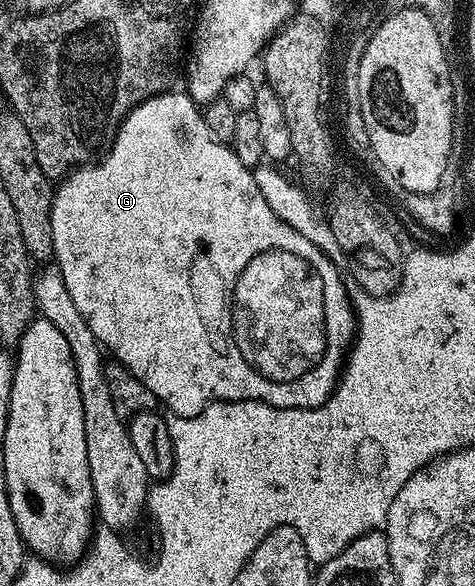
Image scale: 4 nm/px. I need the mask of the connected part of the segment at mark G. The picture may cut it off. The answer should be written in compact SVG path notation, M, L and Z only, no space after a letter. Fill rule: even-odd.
M169 91L169 92L167 92L167 93L159 93L159 94L158 94L158 96L156 96L156 97L147 97L147 99L145 99L145 100L144 100L144 101L143 101L143 102L142 102L142 104L141 104L141 105L135 105L135 106L134 106L134 108L132 108L132 110L130 110L130 112L129 112L129 113L127 113L127 114L126 114L126 116L124 116L124 122L123 122L123 123L122 123L122 124L120 124L120 130L119 130L119 131L117 131L117 133L116 133L116 136L115 136L115 137L113 137L113 139L112 139L112 143L111 143L111 146L110 146L110 148L109 148L109 149L108 149L108 150L107 150L107 152L105 152L105 153L104 153L104 154L103 154L103 156L101 156L101 157L100 157L100 158L99 158L99 160L97 160L97 161L96 161L96 162L95 162L95 163L89 163L89 164L86 164L86 165L82 165L82 166L80 166L80 168L79 168L79 169L73 169L73 170L72 170L72 172L71 172L71 173L69 173L69 174L67 174L67 176L65 176L65 177L64 177L64 178L63 178L63 180L61 180L61 181L60 181L60 182L59 182L59 184L57 184L57 185L56 185L56 186L55 186L55 189L54 189L54 192L53 192L53 195L52 195L52 210L51 210L51 211L50 211L50 215L49 215L49 216L48 216L48 218L49 218L49 219L50 219L50 231L51 231L51 232L52 232L52 257L53 257L53 258L54 258L54 265L55 265L55 268L56 268L56 269L57 269L57 270L58 270L58 272L59 272L59 274L60 274L60 277L61 277L61 279L63 279L63 280L64 280L64 286L65 286L65 287L66 287L66 291L67 291L67 292L68 292L68 294L69 294L69 295L70 295L70 299L72 299L72 300L73 300L73 301L74 301L74 307L78 307L78 311L79 311L79 312L80 312L80 314L81 314L81 315L82 315L82 319L86 319L86 323L87 323L87 324L88 324L88 326L89 326L89 327L90 327L90 331L94 331L94 335L95 335L95 336L96 336L96 340L97 340L97 341L99 341L99 342L100 342L100 344L101 344L101 346L103 346L103 348L104 348L104 349L105 349L105 350L107 350L107 352L108 352L108 349L109 349L109 351L110 351L110 352L112 352L112 353L109 353L109 354L111 354L111 356L112 356L112 357L113 357L113 358L115 358L115 360L117 360L117 361L119 361L119 362L120 362L120 364L121 364L121 365L124 365L124 366L125 366L125 367L126 367L126 368L128 368L128 372L130 372L130 373L133 373L133 375L135 375L135 376L136 376L136 377L137 377L137 378L138 378L138 379L139 379L139 380L140 380L140 381L141 381L141 382L142 382L142 383L146 383L146 387L150 387L150 391L151 391L151 392L152 392L152 394L154 394L154 396L155 396L155 397L156 397L156 400L157 400L157 402L159 402L159 404L160 404L160 405L161 405L161 406L163 406L163 405L165 405L165 407L166 407L166 408L168 408L168 409L169 409L169 410L168 410L168 411L167 411L167 412L168 412L168 413L169 413L169 414L172 414L172 415L175 415L175 416L177 416L177 417L193 417L193 416L194 416L194 415L198 415L198 414L199 414L199 413L200 413L200 412L201 412L201 411L202 411L202 410L203 410L203 409L204 409L204 408L206 408L206 406L208 406L208 405L210 405L210 404L212 404L212 402L213 402L213 401L261 401L261 402L262 402L262 403L266 403L266 404L267 404L267 405L273 405L273 406L274 406L274 407L278 407L278 408L279 408L279 409L313 409L313 408L314 408L314 407L318 407L318 406L319 406L319 405L320 405L320 404L321 404L321 403L323 403L323 401L327 401L327 400L328 400L328 398L329 398L329 397L331 397L331 396L332 396L332 391L333 391L333 389L335 389L335 388L336 388L336 386L337 386L337 384L338 384L338 377L337 377L337 374L336 374L336 373L335 373L335 372L334 372L334 373L333 373L333 374L332 374L332 373L328 373L328 365L329 365L329 367L330 367L330 368L332 368L332 369L336 369L336 368L337 368L337 369L336 369L336 370L339 370L339 369L340 369L340 368L341 368L341 365L342 365L342 364L343 364L343 363L344 363L344 362L345 362L345 359L346 359L346 352L347 352L347 351L348 351L348 350L349 350L349 347L350 347L350 342L351 342L351 341L352 341L352 340L353 340L353 337L354 337L354 333L353 333L353 329L354 329L354 305L353 305L353 302L352 302L352 301L351 301L351 300L350 300L350 293L349 293L349 297L348 297L348 293L347 293L347 291L346 291L346 290L344 290L344 281L343 281L343 279L342 279L342 278L340 278L340 273L339 273L339 271L338 271L338 270L336 270L336 265L335 265L335 263L334 263L334 262L332 262L332 261L331 261L331 259L330 259L330 258L328 258L328 257L327 257L327 255L326 255L326 254L324 254L324 253L327 253L327 252L325 252L325 250L324 250L324 249L323 249L323 248L321 248L321 246L318 246L318 245L315 245L315 244L314 244L314 243L313 243L313 242L312 242L312 241L311 241L311 240L310 240L310 239L306 239L306 235L298 235L298 231L294 231L294 227L290 227L290 226L289 226L289 225L288 225L288 224L287 224L287 223L285 223L285 222L284 222L284 221L283 221L283 220L282 220L282 218L281 218L281 217L279 217L279 216L278 216L278 215L270 215L270 203L266 203L266 199L265 199L265 198L264 198L264 196L263 196L263 195L262 195L262 191L261 191L261 190L260 190L260 188L259 188L259 187L258 187L258 183L257 183L257 182L256 182L256 180L255 180L255 179L254 179L254 175L253 175L253 174L252 174L252 169L251 169L251 168L248 168L248 167L246 167L246 166L244 166L244 165L243 165L243 163L242 163L242 160L241 160L241 159L238 159L238 155L237 155L237 154L236 154L236 153L235 153L235 151L234 151L234 149L233 149L233 146L232 146L232 145L231 145L231 144L228 144L228 143L225 143L225 142L223 142L223 141L218 141L218 140L216 140L216 136L215 136L215 135L214 135L214 134L212 134L212 132L211 132L211 131L210 131L210 129L209 129L209 128L208 128L208 127L206 127L206 119L205 119L205 118L204 118L204 114L203 114L203 112L202 112L202 109L201 109L201 106L199 106L199 105L197 105L197 104L196 104L196 102L195 102L195 101L193 101L193 100L192 100L192 98L191 98L191 97L189 97L189 96L188 96L188 94L187 94L187 92L184 92L184 91L180 91L180 93L176 93L176 92L177 92L177 91ZM252 243L256 243L256 249L264 249L264 247L270 247L270 245L272 245L272 247L276 247L276 249L278 249L278 247L286 247L286 249L288 249L288 251L280 251L280 257L284 257L284 255L288 255L288 257L290 257L290 255L292 255L292 307L288 307L288 321L282 321L282 333L280 333L280 337L278 337L278 335L272 335L272 337L232 337L232 335L230 335L230 333L228 333L228 331L230 331L230 321L228 321L228 297L230 297L230 287L232 287L232 283L234 283L234 279L236 279L236 275L238 275L238 271L240 271L240 269L242 269L242 267L244 267L244 263L246 263L246 261L240 261L240 263L238 263L238 259L232 259L232 257L234 257L234 255L238 255L238 251L240 251L240 249L244 249L244 247L248 247L248 249L252 249Z

